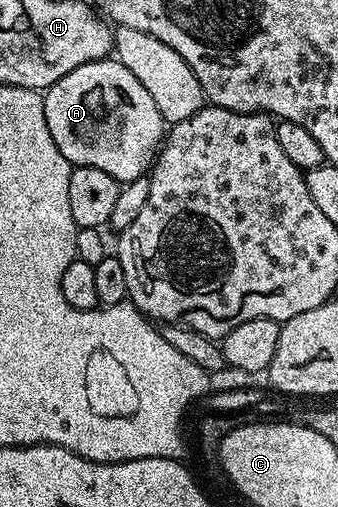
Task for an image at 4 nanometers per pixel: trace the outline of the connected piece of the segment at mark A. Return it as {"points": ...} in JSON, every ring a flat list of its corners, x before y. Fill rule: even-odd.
{"points":[[105,59,86,63,58,79,43,94,46,127,50,127,50,136,62,155,74,167,94,167,106,171,115,181,127,183,145,176,151,170,156,155,166,136,166,122,158,111,154,99,146,92,146,87,134,79,126,67,115,59]]}

